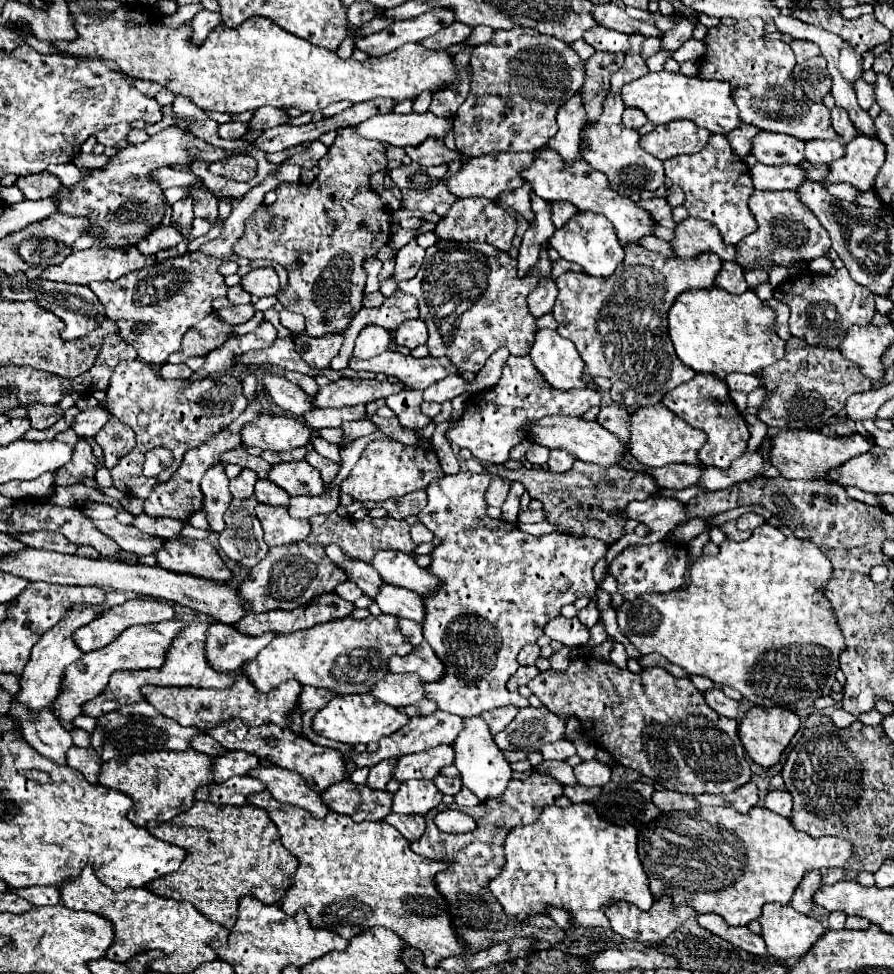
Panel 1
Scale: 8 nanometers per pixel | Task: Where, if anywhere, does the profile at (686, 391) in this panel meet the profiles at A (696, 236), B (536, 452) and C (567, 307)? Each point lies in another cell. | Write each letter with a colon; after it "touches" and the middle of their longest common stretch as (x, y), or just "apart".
A: apart
B: apart
C: touches (676, 386)

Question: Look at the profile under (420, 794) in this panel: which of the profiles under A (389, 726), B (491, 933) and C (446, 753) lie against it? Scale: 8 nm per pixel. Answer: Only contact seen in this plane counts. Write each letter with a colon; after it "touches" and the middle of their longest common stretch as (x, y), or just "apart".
A: apart
B: touches (432, 808)
C: touches (416, 779)

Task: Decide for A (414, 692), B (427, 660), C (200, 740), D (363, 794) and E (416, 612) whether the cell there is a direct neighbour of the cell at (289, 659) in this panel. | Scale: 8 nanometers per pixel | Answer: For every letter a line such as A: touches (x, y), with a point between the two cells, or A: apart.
A: touches (377, 681)
B: touches (396, 655)
C: apart
D: apart
E: touches (390, 614)

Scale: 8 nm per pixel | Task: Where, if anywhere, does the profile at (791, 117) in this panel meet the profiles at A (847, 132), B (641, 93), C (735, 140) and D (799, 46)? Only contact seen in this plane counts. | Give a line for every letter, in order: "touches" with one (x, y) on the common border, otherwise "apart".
A: touches (832, 126)
B: touches (730, 93)
C: touches (752, 125)
D: touches (793, 52)

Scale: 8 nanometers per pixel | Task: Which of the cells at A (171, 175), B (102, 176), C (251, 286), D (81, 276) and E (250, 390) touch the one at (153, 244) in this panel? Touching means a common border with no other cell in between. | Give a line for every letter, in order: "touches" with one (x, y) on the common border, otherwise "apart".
A: apart
B: touches (148, 234)
C: apart
D: touches (143, 253)
E: apart

